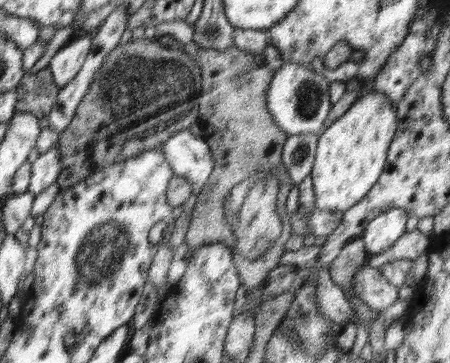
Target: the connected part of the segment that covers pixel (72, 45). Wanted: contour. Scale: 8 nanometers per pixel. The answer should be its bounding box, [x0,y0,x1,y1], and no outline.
[47,33,93,88]

